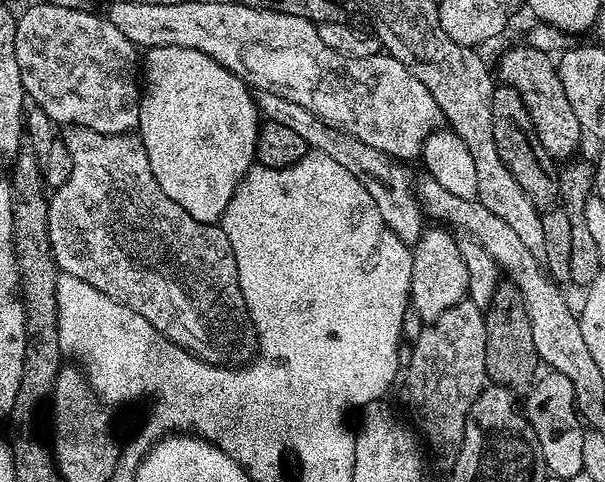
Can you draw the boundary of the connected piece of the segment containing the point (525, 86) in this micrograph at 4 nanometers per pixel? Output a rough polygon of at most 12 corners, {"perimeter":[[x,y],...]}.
{"perimeter":[[529,46],[499,58],[555,162],[584,139],[555,61]]}

